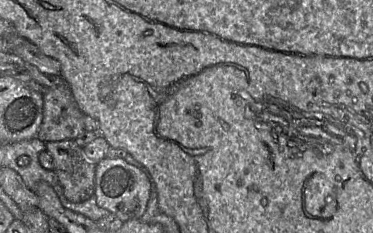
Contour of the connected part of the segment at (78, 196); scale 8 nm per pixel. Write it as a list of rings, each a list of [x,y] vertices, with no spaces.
[[[75,140],[46,142],[46,151],[53,159],[53,171],[67,200],[79,203],[94,195],[96,165],[86,158]]]

